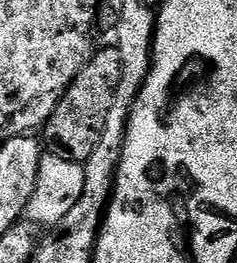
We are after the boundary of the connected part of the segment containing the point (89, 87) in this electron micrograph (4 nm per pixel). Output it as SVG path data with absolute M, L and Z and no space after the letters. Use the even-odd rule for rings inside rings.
M108 45L107 48L96 50L90 61L77 73L73 85L61 97L57 109L49 117L42 128L41 139L46 150L57 157L65 157L65 161L84 163L93 153L97 141L101 141L101 129L105 129L105 117L109 107L113 105L113 95L117 93L117 81L121 81L121 53L119 48Z

